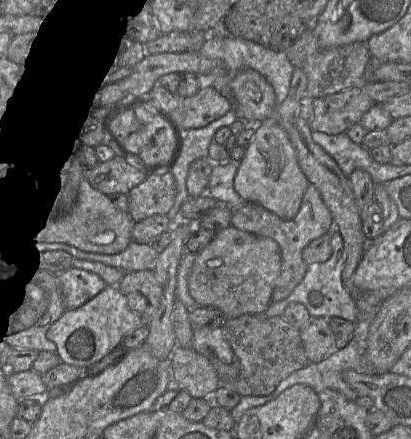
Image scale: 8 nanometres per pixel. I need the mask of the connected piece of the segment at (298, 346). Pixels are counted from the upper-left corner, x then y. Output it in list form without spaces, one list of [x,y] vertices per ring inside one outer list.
[[[244,314],[225,319],[221,328],[240,363],[240,374],[234,385],[221,386],[237,392],[241,397],[269,395],[282,380],[309,363],[300,330],[287,323],[282,316],[267,318]]]

